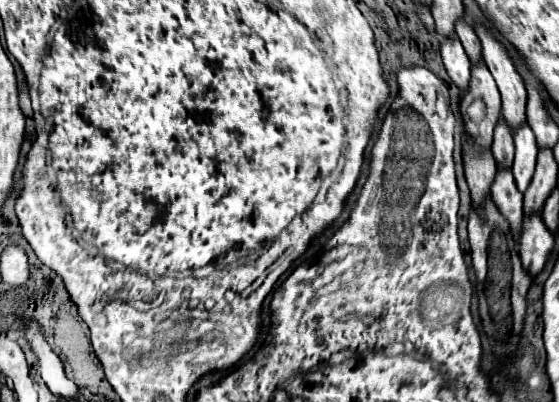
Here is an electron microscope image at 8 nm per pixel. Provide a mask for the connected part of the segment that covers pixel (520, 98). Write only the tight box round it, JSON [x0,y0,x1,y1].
[476,25,526,129]

